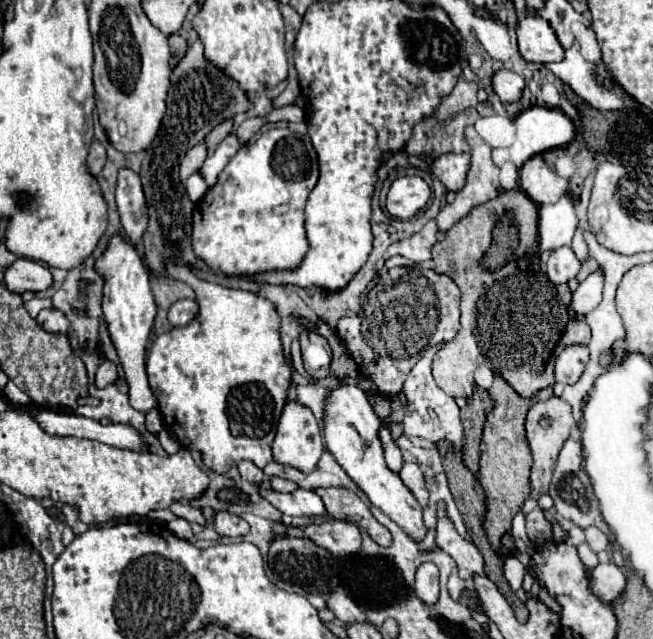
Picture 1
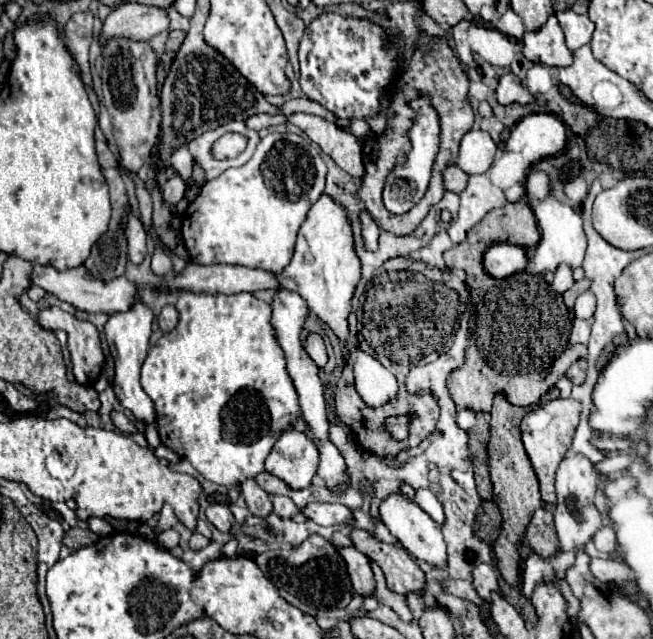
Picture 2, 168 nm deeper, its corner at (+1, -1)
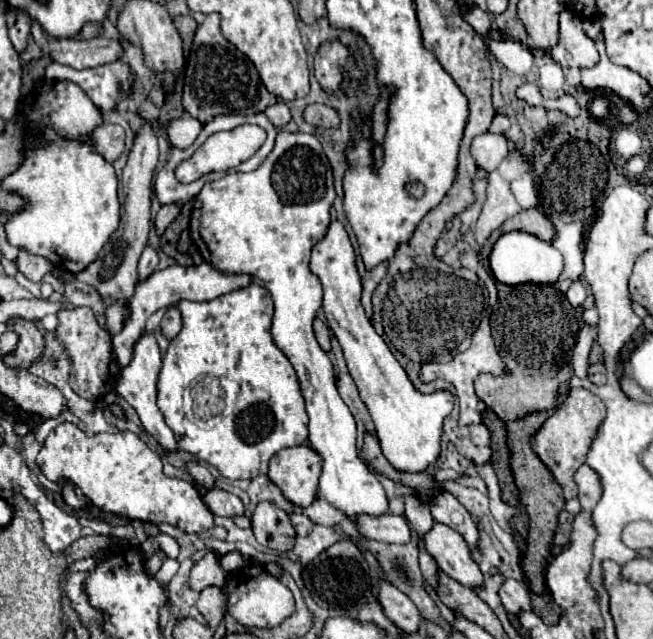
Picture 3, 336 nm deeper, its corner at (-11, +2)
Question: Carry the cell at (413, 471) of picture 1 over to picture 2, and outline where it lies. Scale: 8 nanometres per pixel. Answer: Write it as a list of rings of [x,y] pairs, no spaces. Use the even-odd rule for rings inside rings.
[[[416,489],[416,497],[414,497],[416,505],[420,509],[424,509],[438,525],[444,525],[444,509],[440,505],[440,501],[436,499],[436,495],[430,489]]]

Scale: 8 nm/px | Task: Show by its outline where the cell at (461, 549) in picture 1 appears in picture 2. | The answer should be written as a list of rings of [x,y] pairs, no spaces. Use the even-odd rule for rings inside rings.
[[[478,565],[474,569],[474,589],[478,591],[478,595],[484,599],[484,601],[492,601],[490,599],[490,593],[502,593],[500,587],[498,587],[498,577],[496,577],[496,571],[494,567],[490,565]]]

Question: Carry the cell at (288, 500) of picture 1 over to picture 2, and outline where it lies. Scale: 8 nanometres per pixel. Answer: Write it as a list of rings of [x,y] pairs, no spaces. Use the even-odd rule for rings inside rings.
[[[320,503],[320,505],[308,505],[302,511],[308,519],[316,521],[318,525],[342,525],[352,519],[352,511],[340,503]]]

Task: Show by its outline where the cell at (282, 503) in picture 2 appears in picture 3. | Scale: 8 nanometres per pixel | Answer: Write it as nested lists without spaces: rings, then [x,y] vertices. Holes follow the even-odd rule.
[[[292,512],[290,514],[290,522],[292,522],[292,526],[296,528],[296,532],[300,536],[306,536],[312,530],[312,520],[306,514],[302,514],[302,512]]]

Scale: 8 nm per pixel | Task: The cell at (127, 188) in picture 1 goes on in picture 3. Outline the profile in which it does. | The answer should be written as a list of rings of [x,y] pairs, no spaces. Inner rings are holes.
[[[146,246],[142,256],[140,256],[140,264],[138,264],[138,276],[140,280],[148,278],[158,266],[158,252],[152,246]]]

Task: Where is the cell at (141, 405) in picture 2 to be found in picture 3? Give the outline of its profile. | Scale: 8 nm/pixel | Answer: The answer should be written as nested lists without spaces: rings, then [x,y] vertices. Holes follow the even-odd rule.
[[[142,334],[136,344],[134,344],[134,354],[132,354],[132,360],[128,362],[128,366],[122,368],[122,374],[120,374],[120,380],[116,384],[116,392],[138,412],[140,416],[140,422],[142,426],[158,440],[158,444],[166,450],[176,450],[176,440],[174,440],[174,432],[168,428],[166,420],[164,420],[164,414],[160,412],[158,404],[156,404],[156,376],[158,376],[158,370],[162,366],[162,354],[160,354],[160,348],[158,348],[158,342],[156,342],[156,336],[154,334]]]

